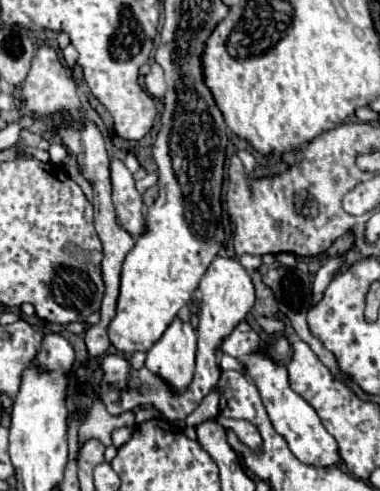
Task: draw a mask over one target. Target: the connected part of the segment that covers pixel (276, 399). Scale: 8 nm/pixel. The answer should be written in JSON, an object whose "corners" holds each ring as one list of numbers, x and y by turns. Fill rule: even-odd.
{"corners":[[241,322,233,330,233,334,229,338,225,338,225,342,221,344,221,350,225,354,237,358,245,366,247,376,255,382,255,386,261,392,261,398,263,398,267,414,273,422,273,428,287,440,291,452,303,464,327,468,327,466,337,466,341,462,337,440,325,430,317,412,297,392,291,390,291,386,287,382,287,368,281,364,275,364,263,352,259,352,259,336,255,334,255,330,247,322]]}

